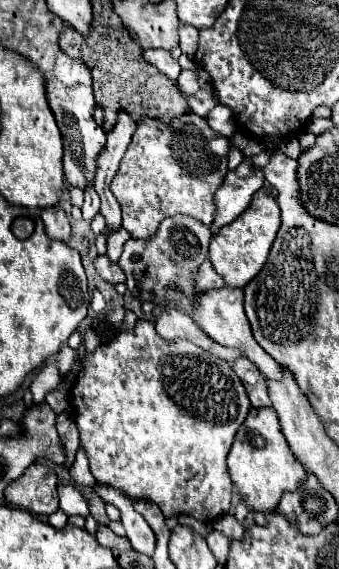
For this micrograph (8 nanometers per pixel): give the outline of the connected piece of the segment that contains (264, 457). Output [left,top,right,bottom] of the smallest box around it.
[228,409,308,511]

